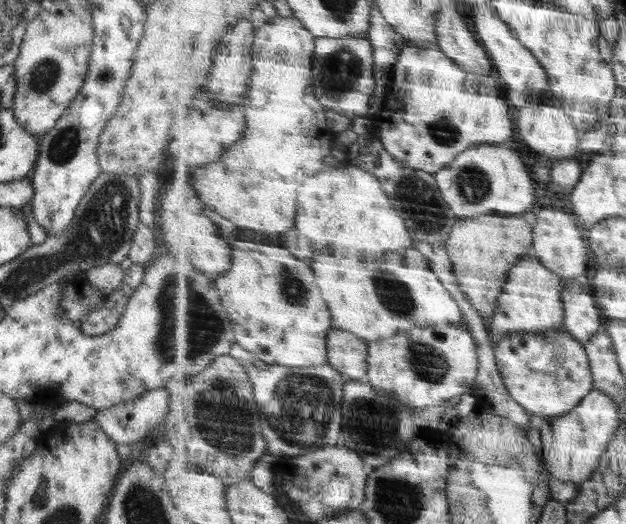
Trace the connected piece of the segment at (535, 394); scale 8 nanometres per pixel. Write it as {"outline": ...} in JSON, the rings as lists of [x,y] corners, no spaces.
{"outline":[[[566,327],[546,333],[514,333],[495,347],[509,391],[540,420],[572,412],[596,388],[587,345]]]}

